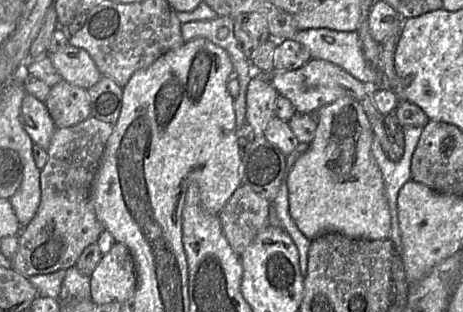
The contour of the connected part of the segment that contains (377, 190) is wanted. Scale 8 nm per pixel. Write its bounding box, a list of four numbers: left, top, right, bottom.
[288,97,391,241]

